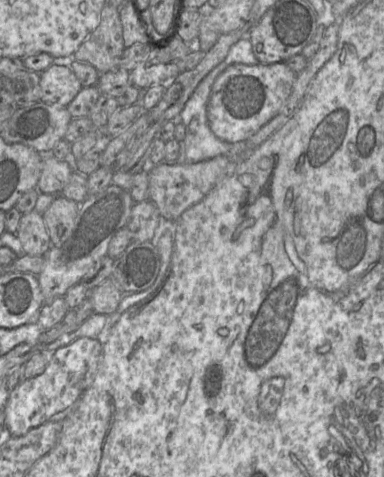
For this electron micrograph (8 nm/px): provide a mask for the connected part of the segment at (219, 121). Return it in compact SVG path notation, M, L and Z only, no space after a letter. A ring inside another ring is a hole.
M285 62L228 66L212 86L207 110L210 129L225 142L243 144L279 113L292 92L296 78L297 73Z

